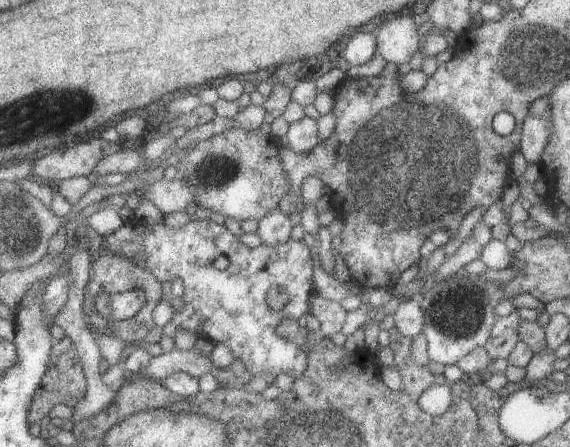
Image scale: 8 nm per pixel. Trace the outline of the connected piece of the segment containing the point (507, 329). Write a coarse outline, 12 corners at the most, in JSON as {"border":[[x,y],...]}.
{"border":[[516,308],[499,317],[483,345],[493,360],[507,359],[520,341]]}

